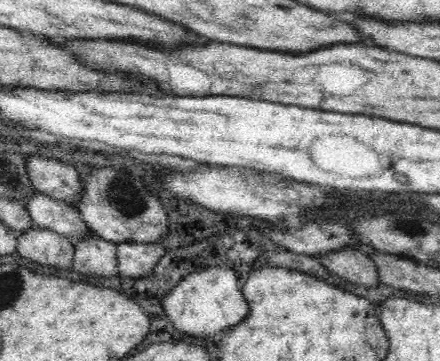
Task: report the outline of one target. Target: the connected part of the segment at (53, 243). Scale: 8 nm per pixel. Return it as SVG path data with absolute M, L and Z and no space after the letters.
M33 225L18 233L17 254L49 267L72 269L75 246L73 239L48 227Z

